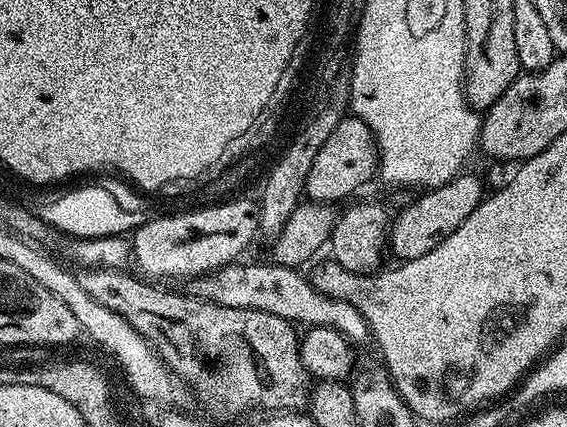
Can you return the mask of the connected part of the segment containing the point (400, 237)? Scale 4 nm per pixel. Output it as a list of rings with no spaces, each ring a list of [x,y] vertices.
[[[463,172],[448,184],[435,186],[419,194],[422,195],[415,202],[408,203],[395,218],[393,215],[388,226],[389,253],[394,253],[395,259],[403,262],[424,256],[424,252],[436,248],[440,240],[452,236],[452,232],[456,232],[456,228],[460,228],[460,224],[464,224],[464,220],[468,220],[468,216],[472,216],[474,209],[481,204],[484,189],[476,175]]]

